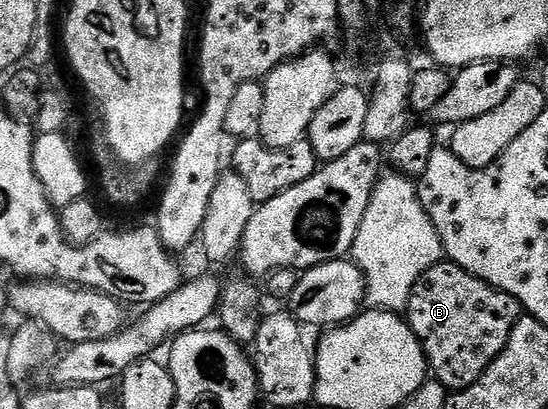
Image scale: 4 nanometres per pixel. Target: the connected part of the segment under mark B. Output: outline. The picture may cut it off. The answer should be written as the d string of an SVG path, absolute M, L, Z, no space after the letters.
M449 261L432 265L432 269L428 269L428 273L424 273L420 281L416 281L404 312L406 322L422 343L429 374L438 378L435 379L437 386L446 388L450 393L463 391L480 381L492 361L500 357L504 345L508 345L508 337L512 337L512 329L523 315L522 306L516 301L516 297L488 285Z

